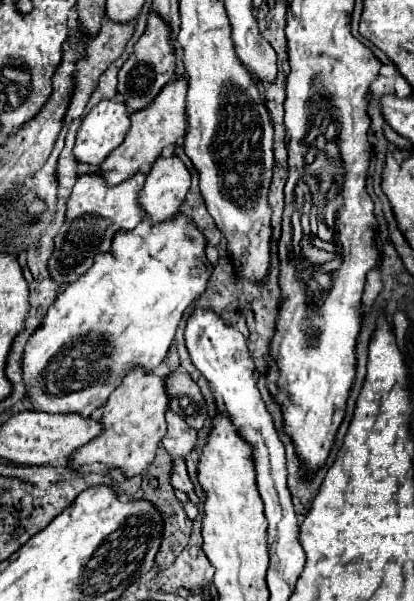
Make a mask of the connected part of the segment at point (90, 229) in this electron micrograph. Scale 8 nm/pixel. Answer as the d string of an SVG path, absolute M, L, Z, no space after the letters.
M99 174L79 176L77 184L73 186L71 198L67 200L65 224L53 238L55 252L47 262L49 276L59 286L75 282L85 270L89 270L89 266L93 264L93 256L97 252L109 252L117 232L133 230L139 224L139 220L143 220L143 212L137 206L137 194L141 192L143 182L145 174L135 174L127 182L109 188Z

